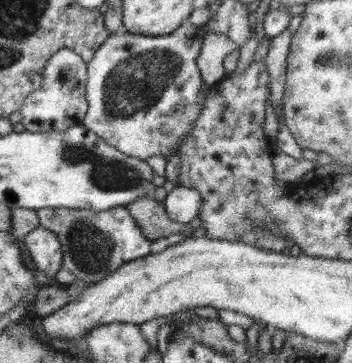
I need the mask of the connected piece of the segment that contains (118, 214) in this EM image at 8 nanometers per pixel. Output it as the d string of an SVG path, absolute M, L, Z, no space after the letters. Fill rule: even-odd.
M67 207L35 210L40 226L56 234L62 246L62 265L87 285L101 282L123 263L150 254L154 239L148 239L125 207L106 211L68 209Z

